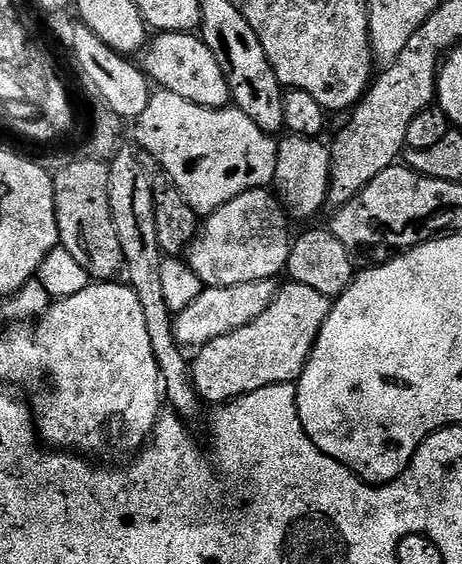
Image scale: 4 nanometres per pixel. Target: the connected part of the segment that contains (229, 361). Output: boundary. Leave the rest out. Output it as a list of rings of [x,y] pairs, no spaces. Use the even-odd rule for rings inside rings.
[[[292,280],[285,282],[284,286],[282,283],[276,289],[273,304],[269,304],[269,308],[261,312],[257,320],[245,324],[245,328],[237,328],[237,332],[229,332],[229,336],[217,336],[217,340],[198,347],[196,354],[199,355],[191,362],[191,379],[195,385],[195,391],[199,393],[204,403],[230,404],[234,398],[239,398],[242,394],[257,392],[257,388],[286,382],[298,383],[305,364],[311,359],[317,336],[329,316],[332,299],[314,288],[306,287],[305,284]]]

